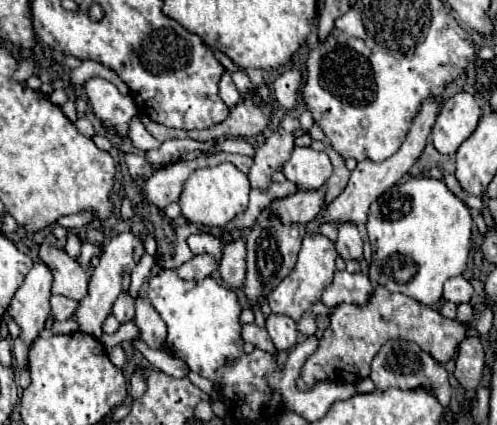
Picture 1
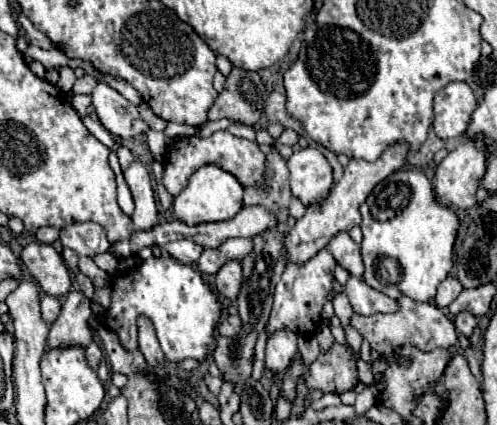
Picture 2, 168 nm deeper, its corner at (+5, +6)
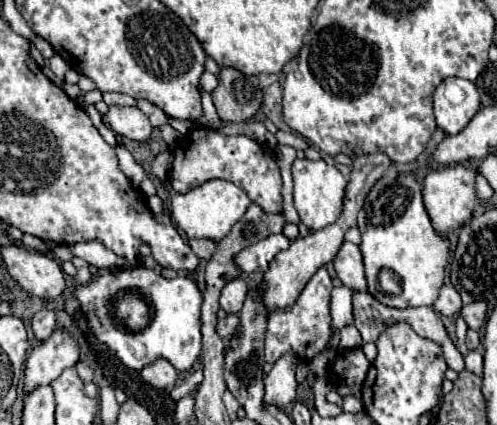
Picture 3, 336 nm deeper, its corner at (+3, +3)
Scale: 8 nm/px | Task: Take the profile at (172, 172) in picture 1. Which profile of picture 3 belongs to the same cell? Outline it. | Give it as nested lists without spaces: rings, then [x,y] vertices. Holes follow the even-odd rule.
[[[193,129],[183,143],[175,149],[175,159],[171,167],[169,183],[177,193],[187,193],[209,179],[225,179],[241,187],[253,203],[263,207],[263,211],[277,213],[283,207],[281,197],[281,173],[271,157],[271,153],[247,135],[219,135],[213,129]]]

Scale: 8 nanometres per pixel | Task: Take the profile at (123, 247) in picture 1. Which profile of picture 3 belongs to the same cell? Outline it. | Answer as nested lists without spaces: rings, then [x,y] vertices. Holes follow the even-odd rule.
[[[67,329],[53,331],[53,335],[39,343],[27,359],[25,393],[37,385],[49,385],[63,369],[73,367],[79,361],[79,353],[79,343]]]

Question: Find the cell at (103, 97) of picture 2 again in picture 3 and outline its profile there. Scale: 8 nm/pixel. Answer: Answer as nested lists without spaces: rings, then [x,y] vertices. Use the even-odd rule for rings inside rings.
[[[109,105],[109,111],[105,113],[107,125],[121,137],[133,139],[133,141],[145,141],[149,139],[153,127],[145,113],[141,113],[137,107],[121,107],[121,105]]]

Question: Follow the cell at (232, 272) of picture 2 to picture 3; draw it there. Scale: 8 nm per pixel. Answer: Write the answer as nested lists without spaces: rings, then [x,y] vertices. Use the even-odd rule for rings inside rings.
[[[243,277],[231,279],[221,291],[221,299],[219,299],[221,309],[225,309],[227,313],[239,313],[243,307],[245,295],[247,295],[247,281]]]

